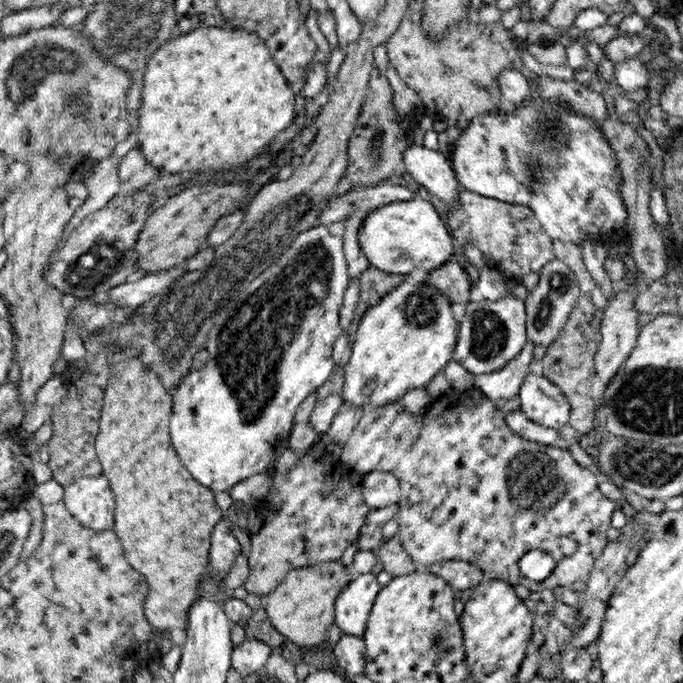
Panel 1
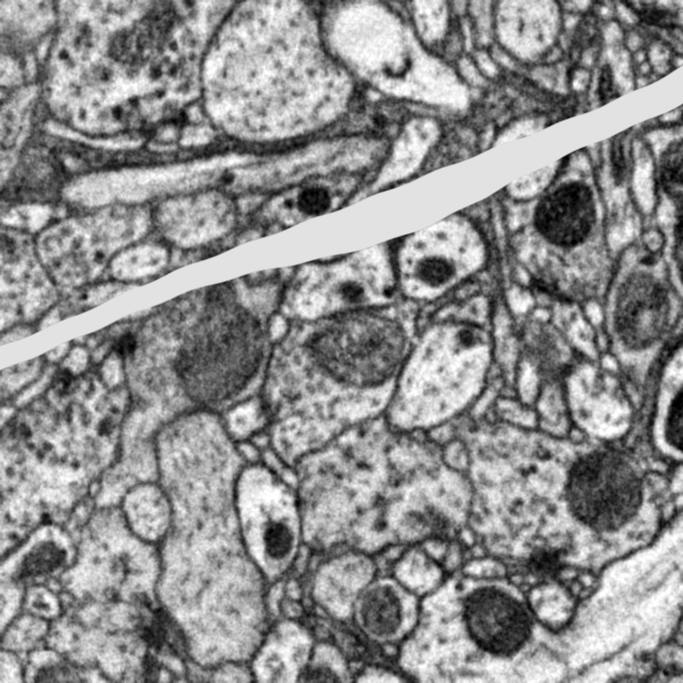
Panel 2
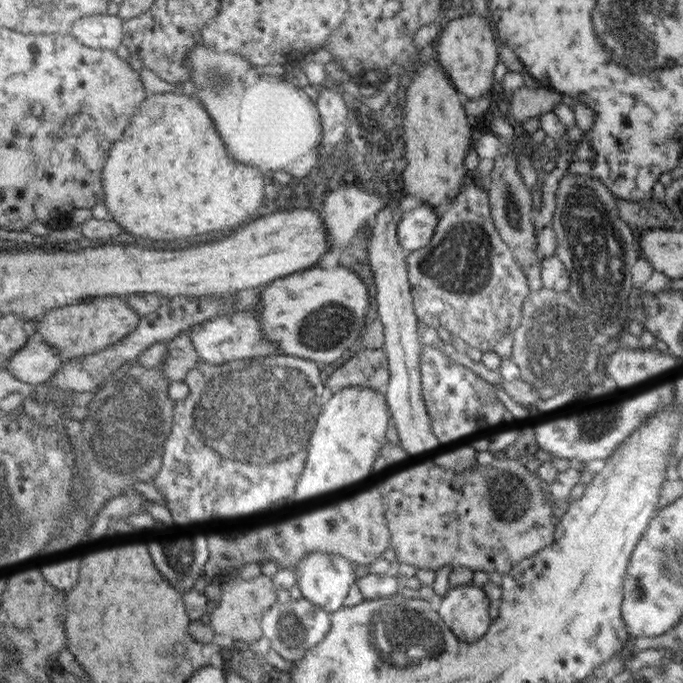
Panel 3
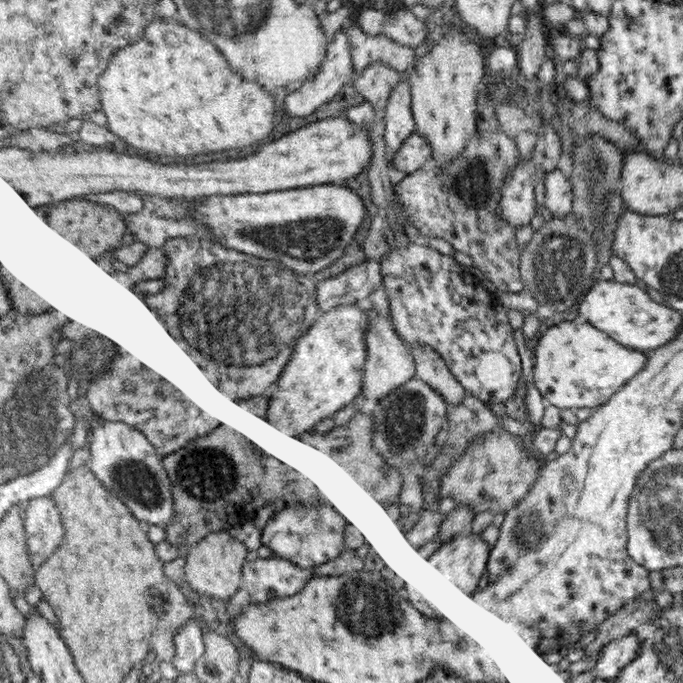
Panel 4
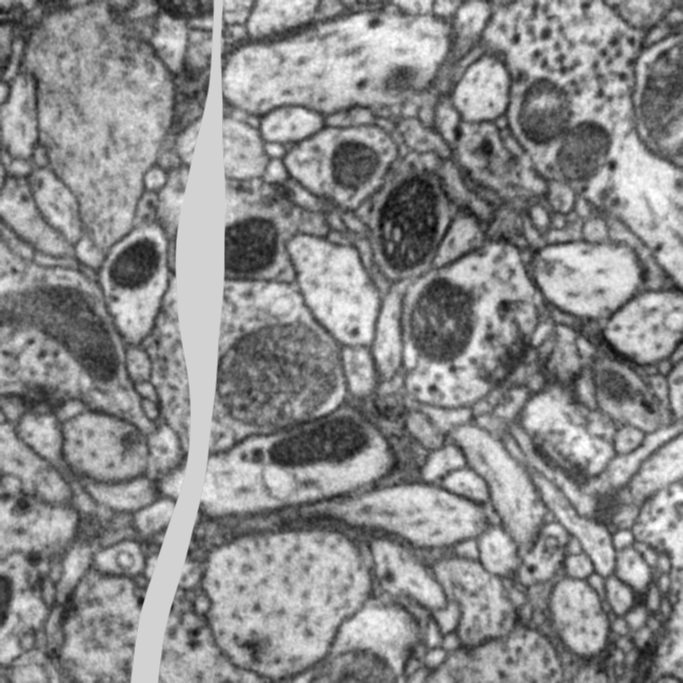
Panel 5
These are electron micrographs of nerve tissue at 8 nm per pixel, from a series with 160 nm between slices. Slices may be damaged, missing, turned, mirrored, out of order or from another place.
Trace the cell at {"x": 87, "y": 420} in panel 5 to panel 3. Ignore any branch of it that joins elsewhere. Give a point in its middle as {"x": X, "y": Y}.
{"x": 81, "y": 329}

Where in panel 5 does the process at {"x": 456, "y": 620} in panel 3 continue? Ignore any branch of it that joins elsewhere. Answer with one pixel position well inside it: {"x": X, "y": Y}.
{"x": 482, "y": 94}

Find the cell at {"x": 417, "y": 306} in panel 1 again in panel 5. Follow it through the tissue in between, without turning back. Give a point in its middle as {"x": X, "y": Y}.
{"x": 334, "y": 279}

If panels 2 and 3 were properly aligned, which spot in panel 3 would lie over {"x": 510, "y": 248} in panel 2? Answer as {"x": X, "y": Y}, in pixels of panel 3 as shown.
{"x": 410, "y": 291}

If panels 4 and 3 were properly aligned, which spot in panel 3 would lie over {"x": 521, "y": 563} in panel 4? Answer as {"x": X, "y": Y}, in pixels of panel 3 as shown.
{"x": 526, "y": 613}

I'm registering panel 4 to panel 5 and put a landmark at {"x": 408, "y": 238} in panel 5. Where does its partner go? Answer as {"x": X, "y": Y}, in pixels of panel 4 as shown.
{"x": 401, "y": 416}

